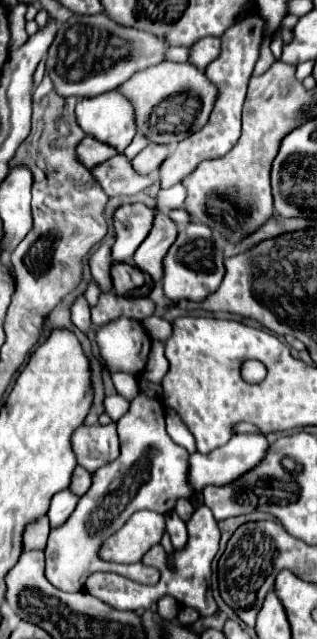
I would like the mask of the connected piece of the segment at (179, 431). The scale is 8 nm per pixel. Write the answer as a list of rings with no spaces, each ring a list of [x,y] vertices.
[[[168,409],[168,413],[166,413],[166,431],[172,437],[172,441],[178,443],[180,447],[184,447],[188,453],[196,451],[194,435],[190,433],[190,429],[186,427],[186,423],[178,417],[178,413],[174,409]]]

